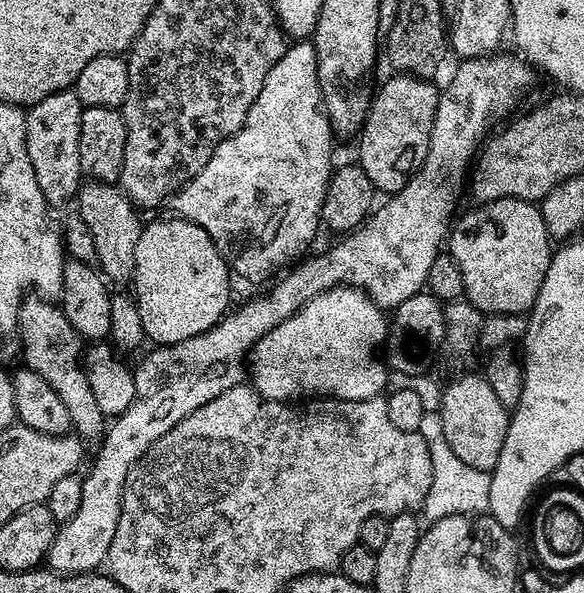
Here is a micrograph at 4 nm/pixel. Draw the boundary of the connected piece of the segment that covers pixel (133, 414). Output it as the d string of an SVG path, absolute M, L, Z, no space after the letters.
M493 53L483 59L466 59L459 64L461 67L453 73L452 80L440 91L438 109L434 113L434 125L430 133L430 145L419 171L408 180L401 191L389 194L385 198L388 200L384 204L381 202L355 231L347 232L341 238L344 239L341 243L334 244L325 255L316 255L313 259L305 258L296 265L298 267L294 271L287 272L289 275L285 279L277 278L265 295L256 295L253 299L246 300L237 311L229 310L224 318L206 333L198 333L186 341L153 346L153 351L140 364L135 364L134 401L130 401L130 409L115 416L107 424L99 440L100 448L96 451L96 460L93 461L88 475L83 476L82 505L78 505L78 513L74 513L70 521L59 524L56 539L48 550L46 563L51 570L59 571L62 575L82 575L95 572L99 568L96 566L99 563L101 566L107 560L110 541L114 541L114 529L118 529L120 502L128 470L152 448L154 441L170 433L170 429L174 429L178 421L194 413L194 409L226 393L226 389L241 386L246 379L246 360L252 346L266 333L270 333L270 329L286 321L286 317L290 317L331 287L357 287L369 295L381 309L394 309L402 305L406 297L414 297L425 290L430 265L434 265L434 257L442 253L450 234L450 224L454 219L452 210L456 207L460 190L463 187L465 190L470 164L493 128L517 110L515 107L519 105L520 98L532 87L533 68L515 54L500 54Z

